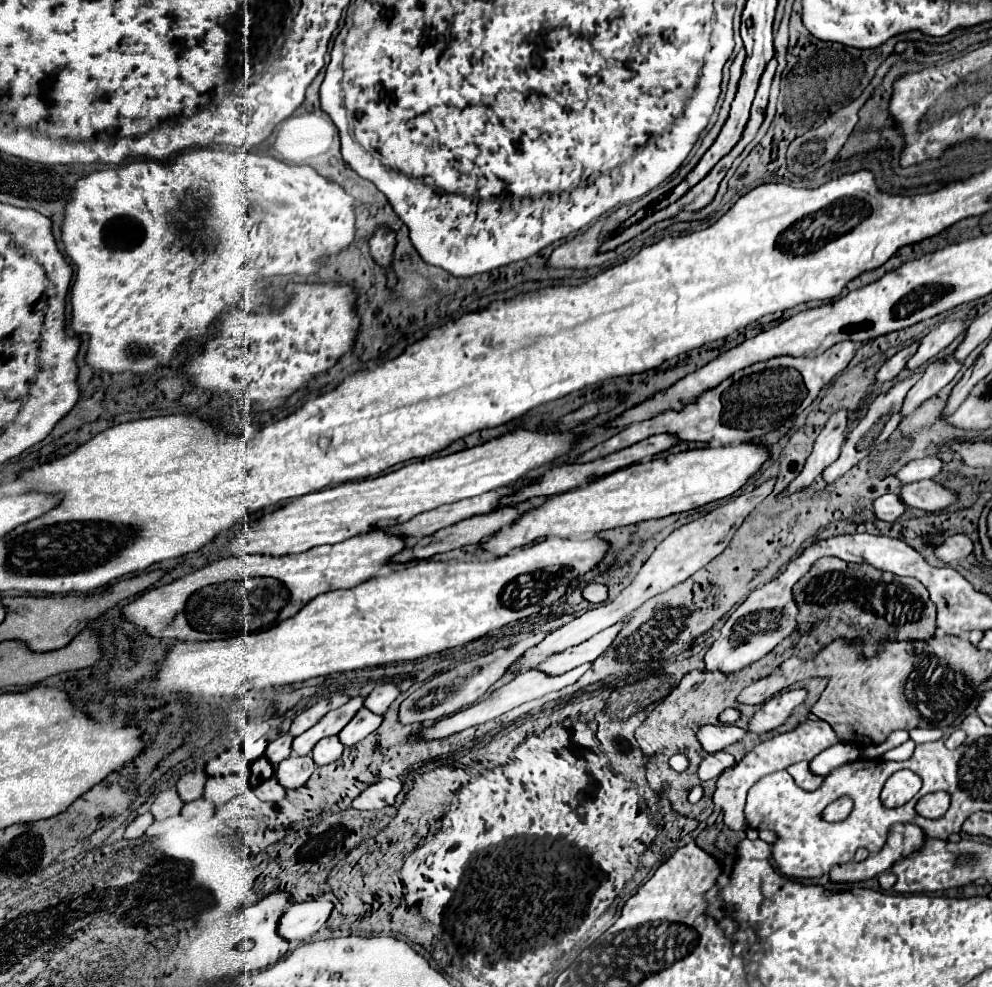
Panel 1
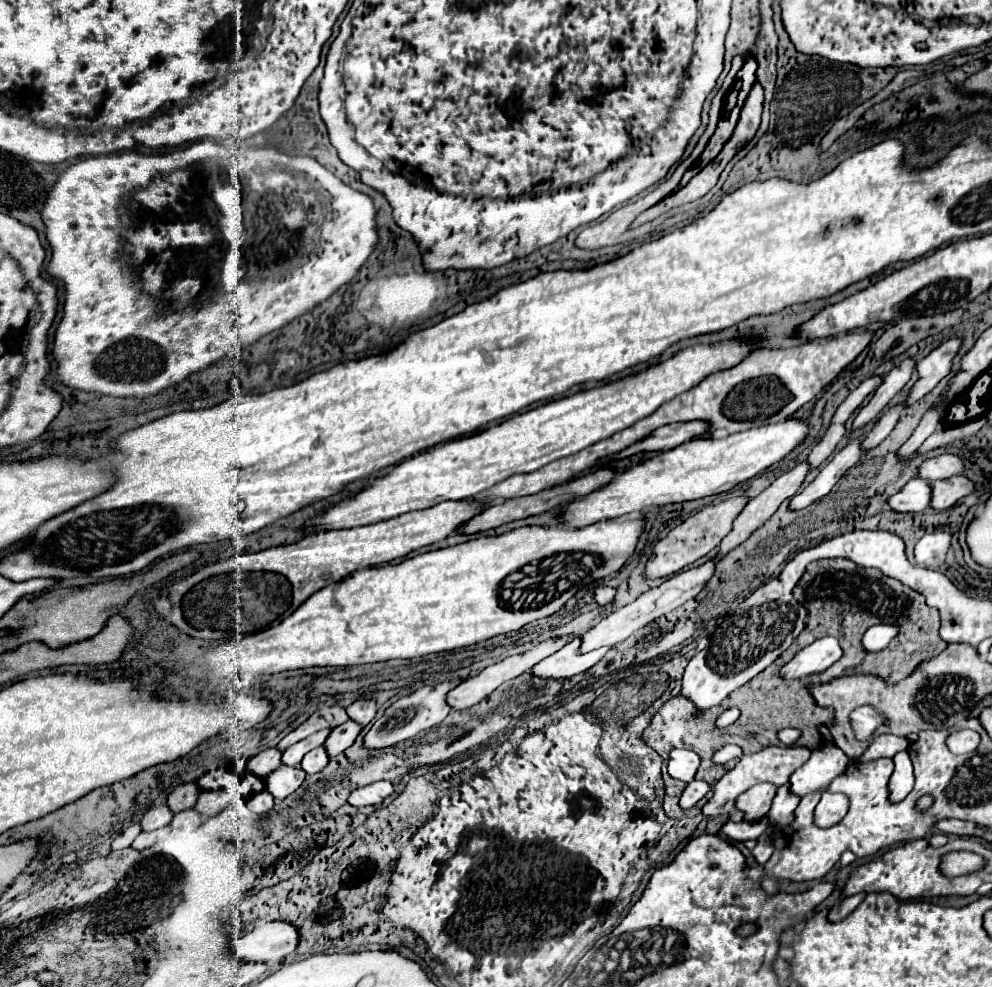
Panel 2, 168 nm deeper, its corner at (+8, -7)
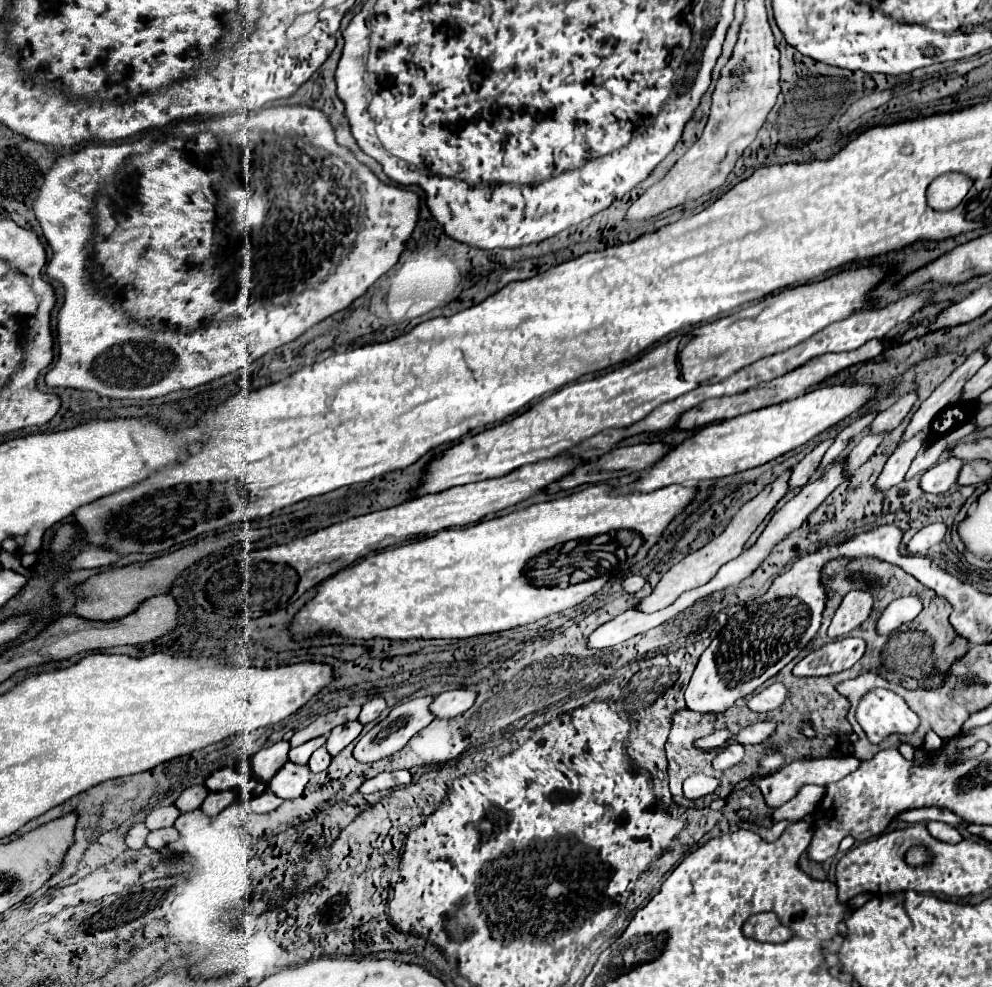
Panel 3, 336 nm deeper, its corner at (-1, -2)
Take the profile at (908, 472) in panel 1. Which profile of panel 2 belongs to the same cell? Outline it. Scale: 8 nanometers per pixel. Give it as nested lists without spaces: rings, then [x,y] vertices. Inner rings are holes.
[[[951,452],[933,456],[933,458],[925,460],[919,468],[919,476],[927,478],[927,480],[943,480],[943,478],[951,478],[951,476],[963,474],[963,472],[965,472],[963,458],[957,454],[951,454]]]

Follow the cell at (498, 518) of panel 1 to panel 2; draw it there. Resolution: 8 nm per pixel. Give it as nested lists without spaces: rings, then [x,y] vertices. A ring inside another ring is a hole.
[[[601,466],[597,468],[595,472],[589,472],[581,478],[573,478],[565,484],[559,484],[559,486],[553,486],[553,488],[547,488],[547,490],[541,490],[537,494],[531,494],[531,496],[521,496],[521,498],[509,498],[501,504],[495,504],[491,508],[485,508],[479,516],[475,516],[473,520],[469,520],[467,524],[463,524],[463,528],[459,528],[461,532],[465,534],[475,534],[475,532],[483,532],[483,530],[491,530],[491,528],[497,528],[501,524],[507,524],[507,522],[513,522],[513,520],[521,520],[521,518],[527,518],[527,516],[533,516],[533,514],[543,514],[555,506],[561,506],[561,504],[567,504],[567,502],[573,502],[577,496],[587,496],[591,494],[593,490],[599,490],[603,488],[605,484],[609,484],[613,478],[617,476],[617,470],[615,468],[609,468],[609,466]]]

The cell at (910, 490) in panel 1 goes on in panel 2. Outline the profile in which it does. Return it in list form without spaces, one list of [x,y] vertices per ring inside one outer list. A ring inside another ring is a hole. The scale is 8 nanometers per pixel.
[[[951,476],[945,480],[931,482],[931,488],[933,488],[931,508],[947,510],[955,506],[963,496],[971,494],[975,490],[975,482],[971,482],[967,476]]]

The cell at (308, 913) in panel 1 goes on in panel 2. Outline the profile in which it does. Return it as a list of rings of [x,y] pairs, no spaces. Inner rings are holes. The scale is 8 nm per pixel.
[[[267,922],[231,940],[231,954],[239,962],[277,964],[297,948],[299,932],[287,922]]]

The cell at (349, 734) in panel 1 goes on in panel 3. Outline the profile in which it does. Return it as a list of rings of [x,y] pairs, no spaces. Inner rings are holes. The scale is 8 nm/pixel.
[[[350,721],[350,723],[344,723],[336,729],[332,729],[332,733],[328,737],[328,743],[326,743],[328,753],[332,757],[338,755],[344,747],[348,747],[362,733],[362,729],[364,729],[364,725],[360,721]]]

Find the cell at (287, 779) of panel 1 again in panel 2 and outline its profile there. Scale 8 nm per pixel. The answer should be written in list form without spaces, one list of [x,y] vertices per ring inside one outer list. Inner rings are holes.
[[[279,766],[275,772],[271,772],[265,778],[265,790],[275,800],[285,800],[289,794],[293,794],[305,780],[305,772],[301,766]]]

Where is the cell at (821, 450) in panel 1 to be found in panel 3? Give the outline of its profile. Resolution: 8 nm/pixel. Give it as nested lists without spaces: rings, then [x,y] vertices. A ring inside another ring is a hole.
[[[784,471],[774,483],[766,485],[752,501],[748,501],[748,503],[732,517],[732,521],[728,523],[728,527],[726,527],[726,531],[724,531],[722,535],[714,537],[706,547],[702,547],[702,549],[690,553],[688,557],[684,557],[682,561],[678,561],[676,565],[672,565],[672,567],[662,575],[660,583],[652,589],[652,593],[646,595],[646,597],[642,597],[642,599],[636,603],[634,609],[640,611],[640,613],[660,611],[660,609],[672,605],[682,593],[686,593],[686,591],[690,591],[690,589],[696,589],[696,587],[700,587],[700,585],[706,585],[706,583],[718,573],[718,569],[720,569],[724,563],[736,559],[736,557],[742,553],[742,547],[744,547],[744,543],[748,541],[748,537],[756,531],[756,527],[764,521],[764,517],[776,507],[776,503],[788,493],[788,489],[790,489],[788,477],[790,477],[790,471]]]

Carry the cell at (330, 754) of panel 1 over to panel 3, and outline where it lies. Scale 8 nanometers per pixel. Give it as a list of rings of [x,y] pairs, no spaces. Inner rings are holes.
[[[320,747],[320,749],[316,749],[316,751],[312,753],[312,757],[310,757],[310,761],[308,761],[308,767],[310,767],[312,773],[320,773],[320,771],[328,769],[330,761],[332,761],[332,757],[330,757],[330,753],[326,751],[326,747]]]

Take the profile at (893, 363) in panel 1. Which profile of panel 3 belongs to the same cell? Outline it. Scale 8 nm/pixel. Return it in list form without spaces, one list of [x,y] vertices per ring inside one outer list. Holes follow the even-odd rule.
[[[826,439],[826,441],[822,441],[820,445],[816,445],[814,451],[808,453],[808,455],[792,469],[790,487],[802,487],[804,483],[808,483],[808,479],[816,473],[818,465],[820,465],[820,461],[822,461],[822,457],[824,457],[824,453],[826,453],[828,447],[832,445],[832,441],[834,441],[834,439]]]

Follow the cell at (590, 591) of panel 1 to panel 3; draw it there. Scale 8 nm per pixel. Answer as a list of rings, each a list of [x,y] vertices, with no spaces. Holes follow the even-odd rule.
[[[630,575],[630,577],[622,579],[622,587],[626,593],[638,593],[644,583],[646,583],[646,579],[640,575]]]

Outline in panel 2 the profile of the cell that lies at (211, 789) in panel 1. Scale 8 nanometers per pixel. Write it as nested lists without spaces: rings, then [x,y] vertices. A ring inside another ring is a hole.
[[[203,790],[199,794],[199,800],[195,804],[195,810],[203,818],[211,818],[211,816],[219,814],[227,804],[229,804],[227,792],[223,792],[223,790]]]

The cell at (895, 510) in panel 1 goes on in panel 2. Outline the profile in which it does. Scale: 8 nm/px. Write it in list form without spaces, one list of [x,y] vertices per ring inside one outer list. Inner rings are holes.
[[[913,478],[897,494],[889,498],[889,504],[897,512],[923,512],[931,502],[931,484],[923,478]]]

